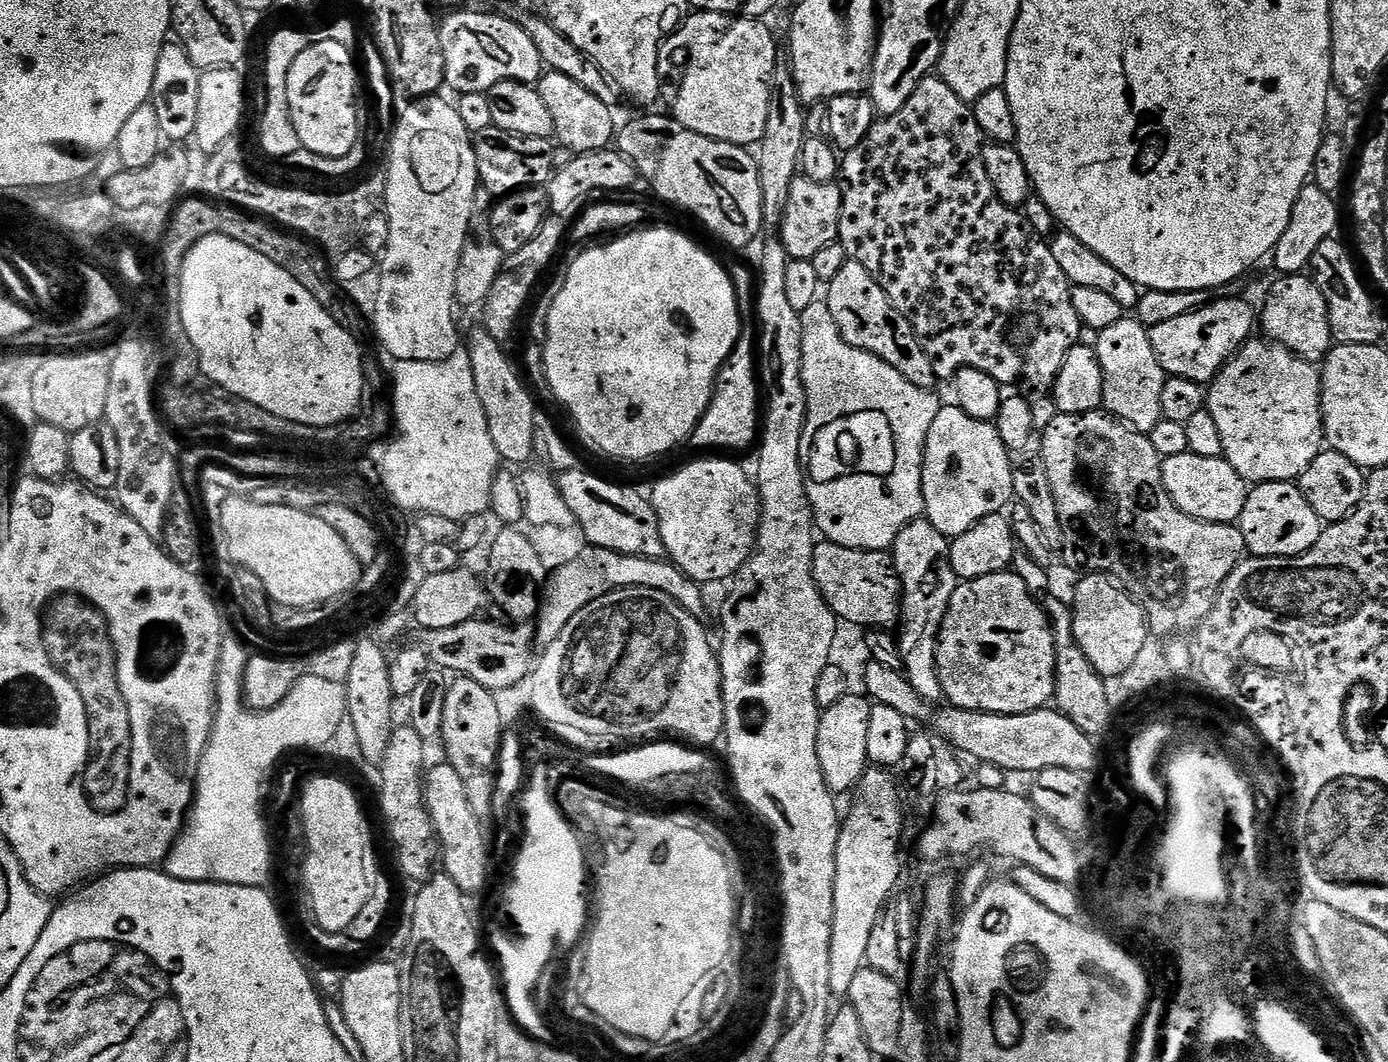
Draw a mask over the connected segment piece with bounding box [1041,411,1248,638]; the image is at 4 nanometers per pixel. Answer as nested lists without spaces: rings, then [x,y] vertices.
[[[1103,411],[1098,412],[1087,412],[1086,414],[1056,414],[1053,415],[1053,420],[1049,422],[1045,428],[1042,428],[1042,466],[1048,472],[1048,477],[1050,478],[1050,490],[1054,490],[1054,502],[1058,506],[1058,518],[1060,519],[1060,531],[1062,533],[1062,549],[1064,548],[1064,556],[1073,564],[1076,568],[1084,568],[1080,570],[1087,570],[1092,574],[1107,574],[1115,578],[1122,585],[1125,592],[1129,596],[1134,597],[1138,603],[1142,606],[1142,610],[1148,615],[1148,626],[1153,637],[1156,636],[1172,636],[1168,638],[1176,638],[1179,632],[1188,632],[1191,630],[1199,629],[1201,621],[1210,614],[1210,610],[1214,606],[1216,601],[1216,595],[1220,593],[1220,587],[1226,582],[1226,578],[1236,567],[1240,564],[1240,561],[1245,559],[1246,553],[1248,552],[1248,547],[1246,542],[1242,538],[1242,530],[1236,524],[1215,524],[1214,522],[1202,522],[1198,518],[1190,518],[1190,514],[1182,514],[1182,510],[1178,510],[1178,506],[1174,506],[1174,502],[1170,498],[1170,494],[1166,490],[1166,486],[1162,482],[1162,457],[1158,454],[1158,450],[1154,450],[1154,446],[1150,443],[1147,435],[1142,432],[1137,432],[1134,428],[1129,428],[1127,424],[1122,420],[1116,419],[1115,416],[1111,414],[1105,414]]]

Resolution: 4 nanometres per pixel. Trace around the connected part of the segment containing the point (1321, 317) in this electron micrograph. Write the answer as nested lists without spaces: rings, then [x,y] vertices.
[[[1281,275],[1276,279],[1280,280],[1273,282],[1273,292],[1269,294],[1268,301],[1264,304],[1264,312],[1262,308],[1262,311],[1259,313],[1259,327],[1261,329],[1264,327],[1263,335],[1267,339],[1273,340],[1275,344],[1280,344],[1284,348],[1289,348],[1295,356],[1300,356],[1302,359],[1311,362],[1311,364],[1319,365],[1324,357],[1327,356],[1328,351],[1334,347],[1326,298],[1322,298],[1322,290],[1318,290],[1316,281],[1312,279],[1311,275]]]

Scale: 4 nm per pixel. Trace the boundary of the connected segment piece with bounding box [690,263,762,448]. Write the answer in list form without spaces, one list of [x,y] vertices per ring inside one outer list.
[[[744,264],[727,265],[728,277],[736,291],[736,305],[740,311],[740,336],[728,355],[728,361],[720,368],[716,376],[716,387],[712,394],[712,400],[708,403],[708,409],[704,417],[696,423],[696,428],[690,437],[690,443],[696,448],[748,448],[757,443],[758,429],[762,424],[762,388],[758,383],[758,321],[756,319],[756,294],[758,291],[758,276]]]

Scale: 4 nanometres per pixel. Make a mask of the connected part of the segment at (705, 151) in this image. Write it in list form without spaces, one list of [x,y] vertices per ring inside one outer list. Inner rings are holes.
[[[671,115],[664,116],[640,116],[637,120],[632,120],[628,125],[619,129],[615,137],[614,144],[618,151],[635,166],[637,173],[645,180],[662,199],[668,204],[677,204],[680,208],[685,208],[692,216],[697,216],[714,235],[720,240],[725,240],[732,248],[744,248],[747,244],[752,244],[756,240],[756,235],[761,235],[764,227],[764,207],[762,206],[762,182],[760,181],[760,166],[755,155],[751,156],[748,148],[739,148],[730,142],[718,142],[714,138],[706,138],[694,130],[686,130],[677,120],[672,119]]]

